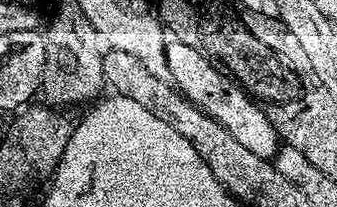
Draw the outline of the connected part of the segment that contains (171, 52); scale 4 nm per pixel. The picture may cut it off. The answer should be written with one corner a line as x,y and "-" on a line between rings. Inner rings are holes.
177,42
167,43
166,61
170,71
169,79
178,91
190,100
200,111
215,119
220,126
224,126
233,138
253,154
264,160
274,158
280,149
278,132
268,122
261,107
255,104
246,91
239,84
234,83
216,64
210,63
208,57
192,50
192,46
184,46

